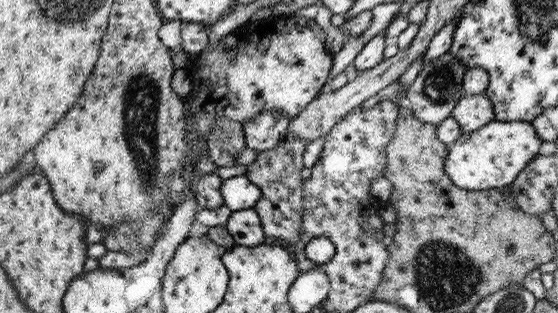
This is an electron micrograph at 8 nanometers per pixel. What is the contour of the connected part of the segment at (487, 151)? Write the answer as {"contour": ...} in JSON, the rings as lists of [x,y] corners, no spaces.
{"contour":[[[492,120],[476,131],[462,133],[451,143],[443,169],[460,189],[507,190],[524,166],[539,155],[542,142],[542,137],[535,132],[535,126],[530,121]]]}

